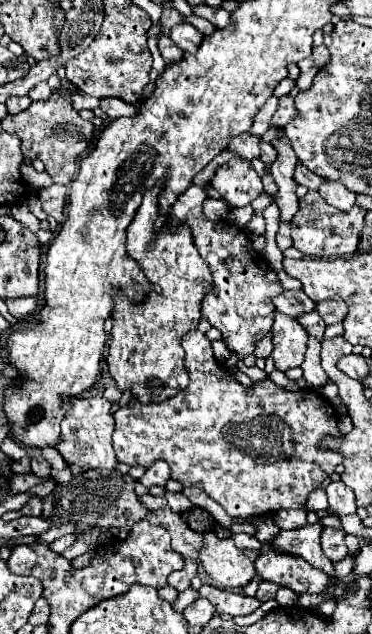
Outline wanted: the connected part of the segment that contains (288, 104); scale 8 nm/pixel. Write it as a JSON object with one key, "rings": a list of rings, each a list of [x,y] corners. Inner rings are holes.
{"rings":[[[284,95],[278,99],[278,109],[272,117],[272,125],[274,127],[284,127],[288,121],[292,121],[296,117],[296,105],[294,99],[290,95]]]}

